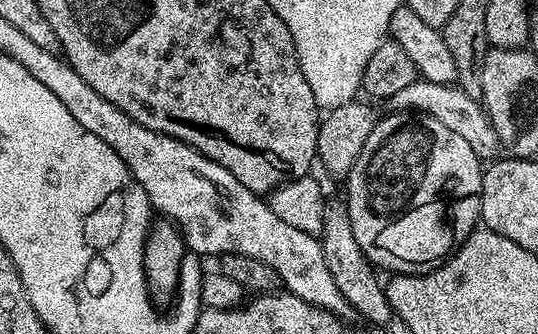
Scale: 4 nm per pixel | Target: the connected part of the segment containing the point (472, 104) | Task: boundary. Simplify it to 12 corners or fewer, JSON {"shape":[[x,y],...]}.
{"shape":[[417,78],[394,93],[460,134],[481,160],[501,154],[481,100],[459,85]]}

